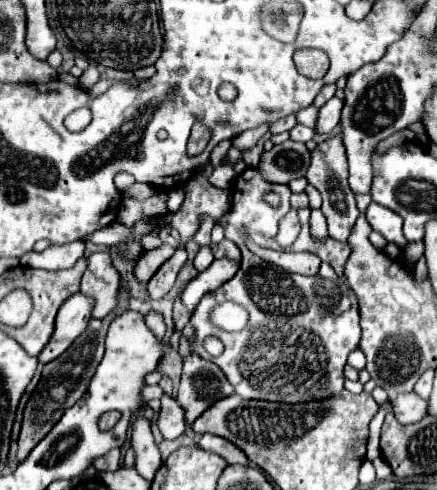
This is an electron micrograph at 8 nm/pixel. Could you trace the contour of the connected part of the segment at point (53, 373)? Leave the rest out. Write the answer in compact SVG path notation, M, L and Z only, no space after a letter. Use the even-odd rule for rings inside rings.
M121 284L118 294L117 308L109 314L104 320L89 320L87 330L73 342L73 346L69 346L69 350L65 350L65 354L61 354L59 358L55 358L53 362L43 366L43 374L41 380L37 384L37 388L33 390L25 412L23 412L23 422L21 422L21 432L19 432L19 440L17 440L17 460L23 462L29 456L29 450L33 450L33 446L37 446L37 442L41 442L41 438L45 438L45 434L49 434L49 430L59 422L59 418L65 414L67 408L71 408L87 390L89 380L95 374L95 368L99 366L101 358L103 358L103 350L105 350L105 332L107 326L110 325L116 315L122 314L128 309L129 289L126 285Z

